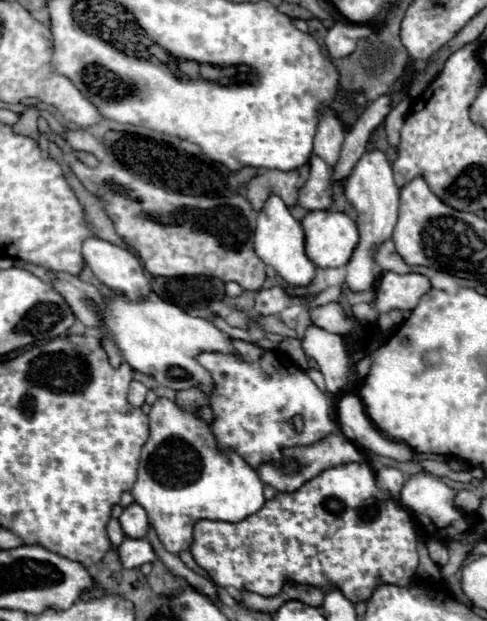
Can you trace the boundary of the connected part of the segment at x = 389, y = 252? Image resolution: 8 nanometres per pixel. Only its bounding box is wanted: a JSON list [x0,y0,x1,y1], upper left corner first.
[376,240,412,274]

